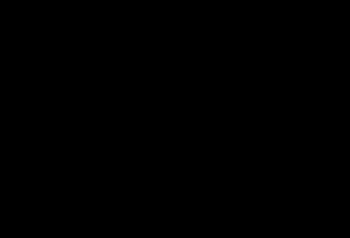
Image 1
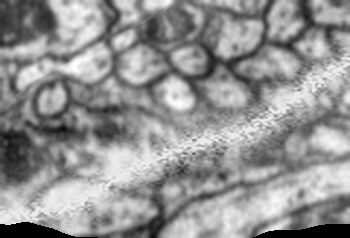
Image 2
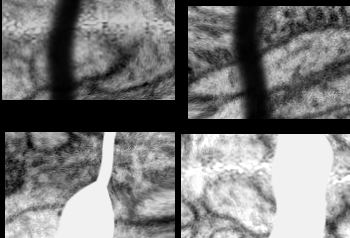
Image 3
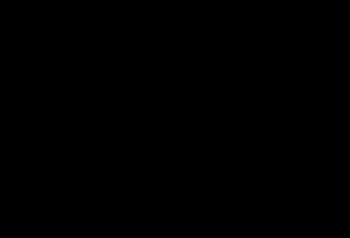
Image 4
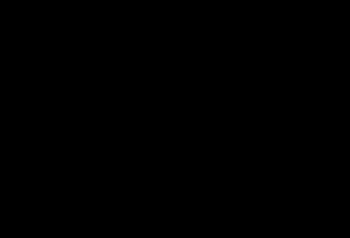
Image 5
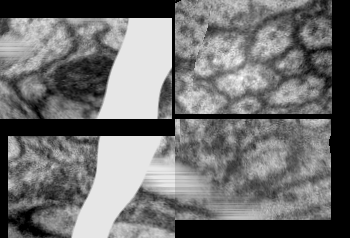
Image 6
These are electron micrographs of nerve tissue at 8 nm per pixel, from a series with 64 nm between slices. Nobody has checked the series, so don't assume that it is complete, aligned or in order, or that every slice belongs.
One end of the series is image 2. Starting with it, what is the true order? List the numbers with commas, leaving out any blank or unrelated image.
2, 6, 3

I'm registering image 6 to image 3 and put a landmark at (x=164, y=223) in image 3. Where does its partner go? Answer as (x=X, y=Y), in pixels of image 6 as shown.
(x=60, y=235)

